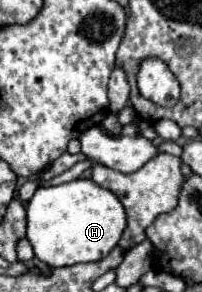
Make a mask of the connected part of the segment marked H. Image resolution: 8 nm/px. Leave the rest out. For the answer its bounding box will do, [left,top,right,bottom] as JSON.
[25,178,127,268]

